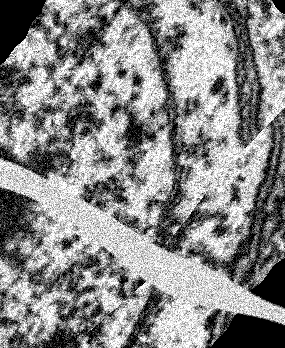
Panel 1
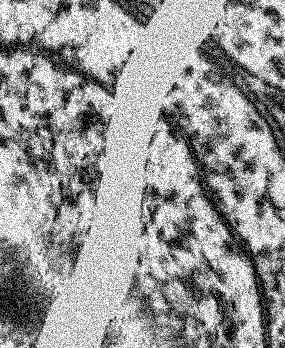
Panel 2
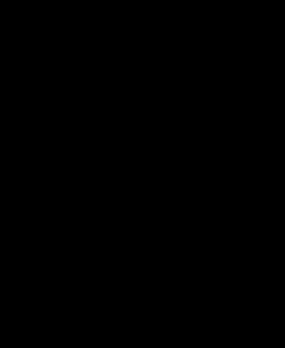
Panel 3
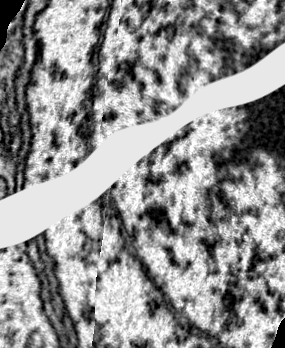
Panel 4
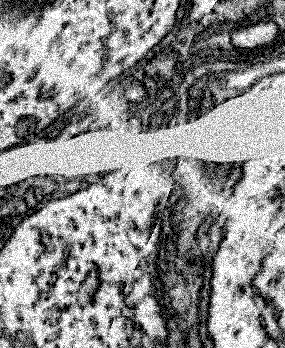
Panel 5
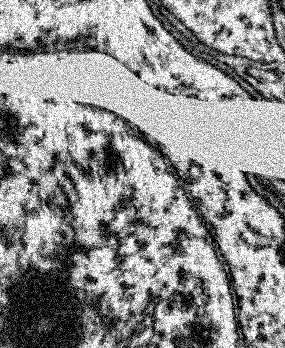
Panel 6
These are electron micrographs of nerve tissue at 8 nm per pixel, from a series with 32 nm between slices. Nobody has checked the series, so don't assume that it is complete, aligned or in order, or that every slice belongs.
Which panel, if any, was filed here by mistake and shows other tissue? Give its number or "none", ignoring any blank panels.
5

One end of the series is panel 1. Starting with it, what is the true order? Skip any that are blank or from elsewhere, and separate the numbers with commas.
1, 4, 6, 2

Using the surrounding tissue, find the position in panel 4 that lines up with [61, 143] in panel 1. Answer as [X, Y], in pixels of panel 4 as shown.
[228, 175]

